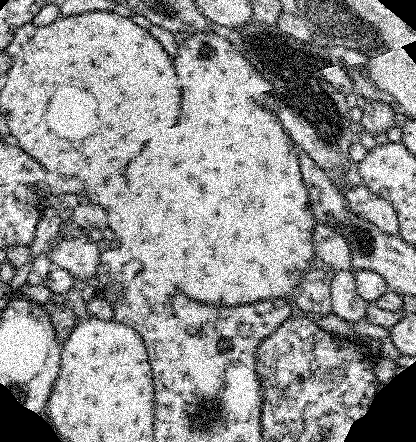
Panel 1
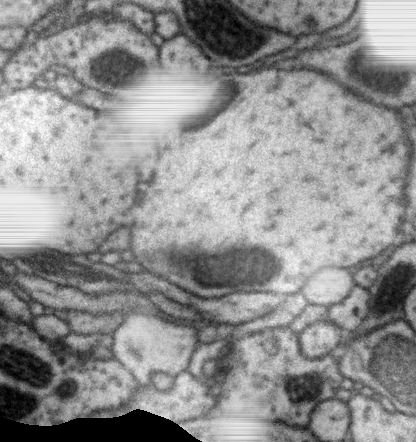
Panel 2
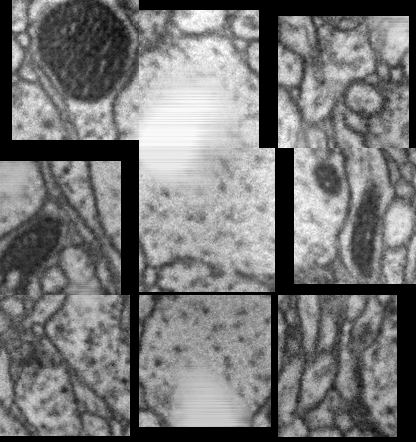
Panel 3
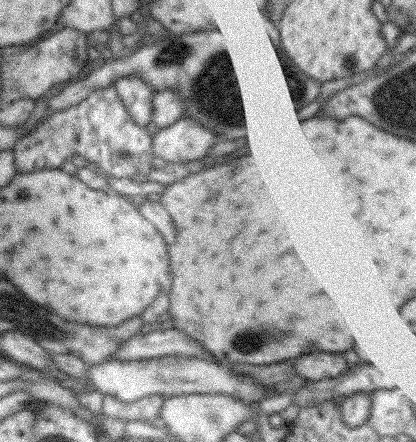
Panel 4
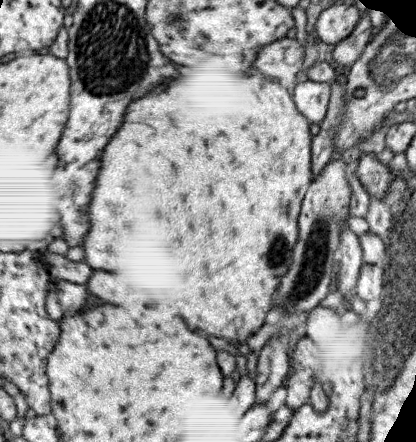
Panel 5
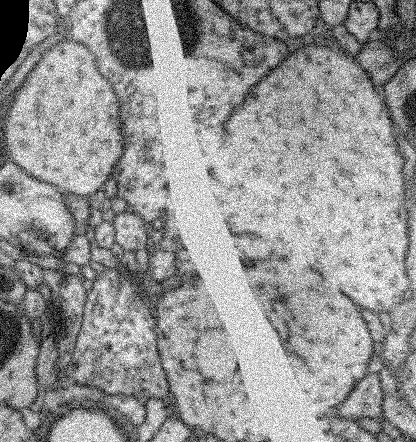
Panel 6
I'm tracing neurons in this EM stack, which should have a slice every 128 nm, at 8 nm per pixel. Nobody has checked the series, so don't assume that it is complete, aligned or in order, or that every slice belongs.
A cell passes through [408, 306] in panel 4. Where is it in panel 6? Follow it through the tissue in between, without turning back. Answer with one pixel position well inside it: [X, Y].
[361, 22]

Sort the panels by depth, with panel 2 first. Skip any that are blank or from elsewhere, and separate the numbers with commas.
2, 4, 3, 5, 6, 1

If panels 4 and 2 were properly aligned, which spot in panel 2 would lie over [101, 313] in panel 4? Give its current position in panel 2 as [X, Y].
[51, 245]

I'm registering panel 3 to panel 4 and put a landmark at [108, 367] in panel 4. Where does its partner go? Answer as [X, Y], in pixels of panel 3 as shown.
[316, 313]

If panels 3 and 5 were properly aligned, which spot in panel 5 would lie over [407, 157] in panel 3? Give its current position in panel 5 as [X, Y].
[353, 250]

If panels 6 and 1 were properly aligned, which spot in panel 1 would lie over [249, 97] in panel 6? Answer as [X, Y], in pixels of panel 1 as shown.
[213, 311]

